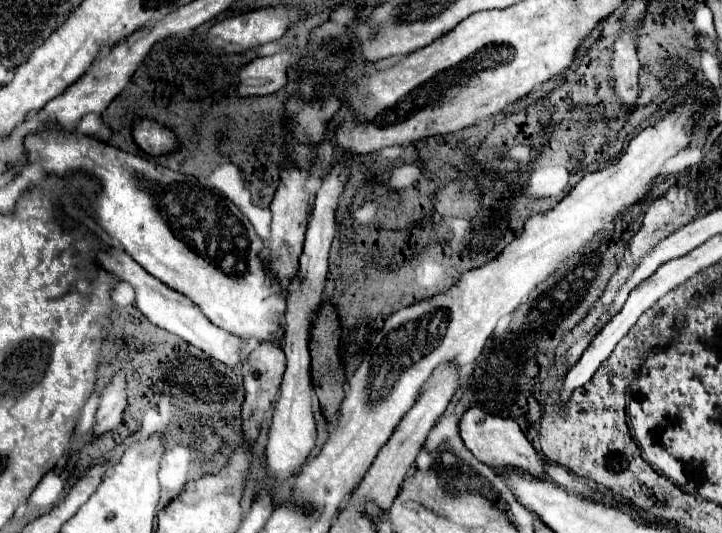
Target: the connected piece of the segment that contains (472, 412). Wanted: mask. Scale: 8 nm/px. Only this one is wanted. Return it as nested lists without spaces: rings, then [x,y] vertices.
[[[468,408],[460,422],[460,436],[466,444],[466,448],[482,462],[496,466],[496,468],[508,468],[508,466],[516,466],[522,470],[530,470],[530,474],[536,474],[538,478],[546,478],[546,470],[544,470],[544,462],[542,458],[536,454],[536,450],[532,448],[532,444],[526,440],[524,432],[520,430],[520,426],[512,420],[512,418],[500,418],[500,416],[492,416],[486,414],[480,408]]]

